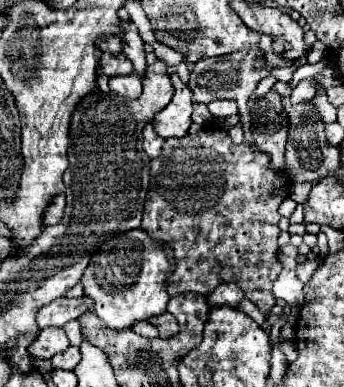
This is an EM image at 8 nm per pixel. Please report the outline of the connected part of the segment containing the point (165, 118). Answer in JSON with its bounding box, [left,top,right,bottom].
[152,74,192,138]

